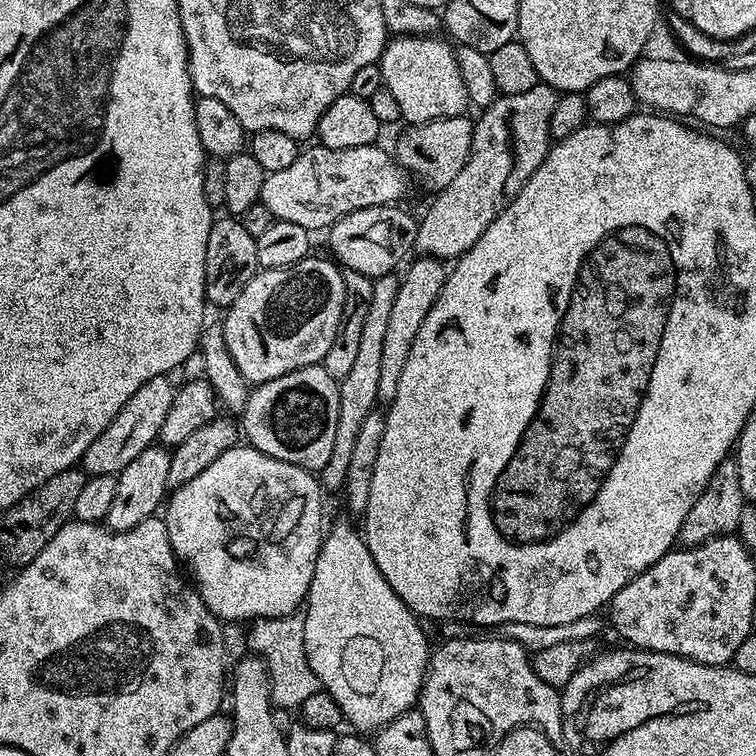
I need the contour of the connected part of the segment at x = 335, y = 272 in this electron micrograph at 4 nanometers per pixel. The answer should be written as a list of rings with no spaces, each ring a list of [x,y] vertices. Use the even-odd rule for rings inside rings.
[[[305,258],[294,266],[257,271],[222,320],[226,346],[249,385],[319,364],[338,330],[344,305],[344,273],[331,259]]]

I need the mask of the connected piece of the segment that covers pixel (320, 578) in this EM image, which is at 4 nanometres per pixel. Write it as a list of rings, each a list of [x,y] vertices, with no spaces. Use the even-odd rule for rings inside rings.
[[[340,520],[329,532],[327,529],[323,533],[303,613],[310,670],[319,678],[321,689],[338,702],[345,721],[352,723],[357,733],[375,733],[419,701],[430,659],[428,640],[420,629],[421,621],[416,613],[394,594],[390,582],[382,578],[382,570],[378,570],[357,525],[355,528]]]

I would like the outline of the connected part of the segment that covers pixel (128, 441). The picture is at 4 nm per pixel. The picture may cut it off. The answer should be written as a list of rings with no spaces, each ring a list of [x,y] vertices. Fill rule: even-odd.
[[[168,376],[150,378],[150,382],[146,382],[146,386],[142,386],[142,390],[138,390],[138,394],[134,394],[122,410],[118,410],[114,422],[110,422],[110,426],[106,426],[106,430],[102,430],[90,446],[86,446],[82,467],[89,476],[116,476],[126,470],[128,463],[134,462],[142,450],[153,447],[159,441],[162,422],[166,414],[170,414],[176,393],[170,381]]]

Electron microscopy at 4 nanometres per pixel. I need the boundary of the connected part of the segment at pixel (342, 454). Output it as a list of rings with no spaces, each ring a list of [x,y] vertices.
[[[389,274],[375,277],[370,294],[370,310],[366,314],[366,322],[362,325],[359,349],[352,369],[346,378],[339,380],[338,394],[338,430],[334,434],[334,450],[330,450],[330,462],[321,468],[318,479],[325,489],[339,493],[346,482],[346,473],[350,470],[350,458],[354,451],[354,441],[358,439],[358,430],[362,430],[362,422],[366,422],[366,414],[370,414],[378,404],[378,377],[382,366],[382,346],[386,335],[386,325],[390,319],[390,310],[394,307],[394,298],[398,295],[400,276]]]

